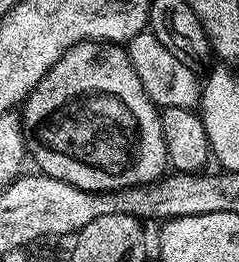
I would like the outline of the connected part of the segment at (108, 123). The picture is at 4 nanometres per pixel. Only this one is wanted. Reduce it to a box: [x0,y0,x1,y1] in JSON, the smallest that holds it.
[20,41,168,192]

